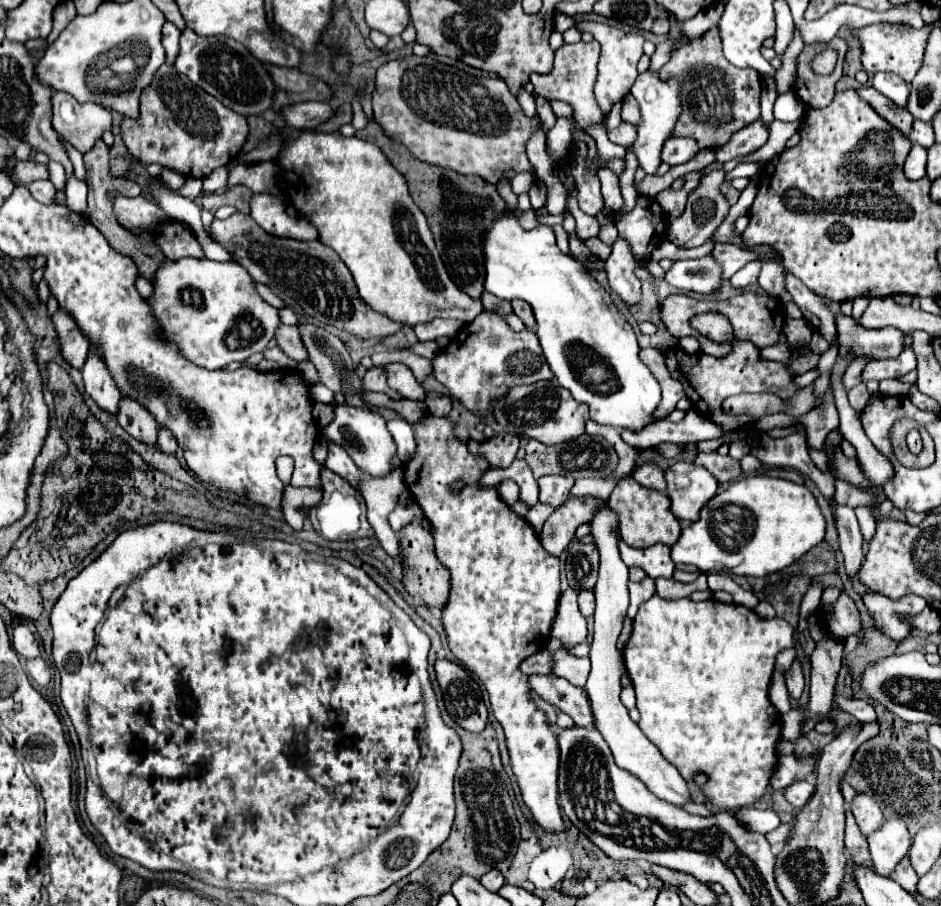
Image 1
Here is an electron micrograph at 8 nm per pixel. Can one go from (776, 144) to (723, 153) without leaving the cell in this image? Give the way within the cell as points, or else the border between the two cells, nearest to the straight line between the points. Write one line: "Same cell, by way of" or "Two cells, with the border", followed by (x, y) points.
Two cells, with the border (724, 163), (736, 158), (741, 158), (742, 156), (747, 156), (748, 154), (757, 151), (757, 149), (760, 149), (768, 141), (768, 128)

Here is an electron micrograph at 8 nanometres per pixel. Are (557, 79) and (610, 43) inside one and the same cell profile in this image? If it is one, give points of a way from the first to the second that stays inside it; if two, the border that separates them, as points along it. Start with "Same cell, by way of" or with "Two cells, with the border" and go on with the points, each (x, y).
Two cells, with the border (595, 40), (600, 43), (601, 54), (594, 94), (596, 104), (602, 109), (605, 117)

